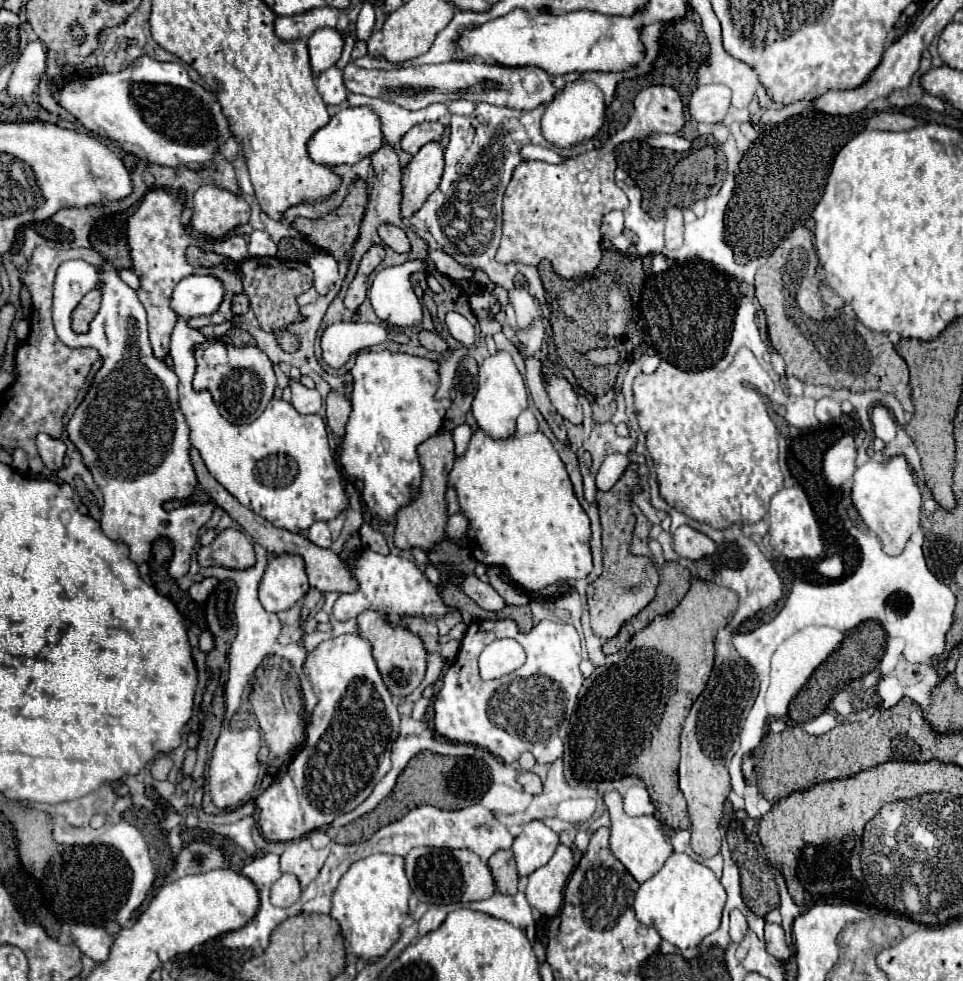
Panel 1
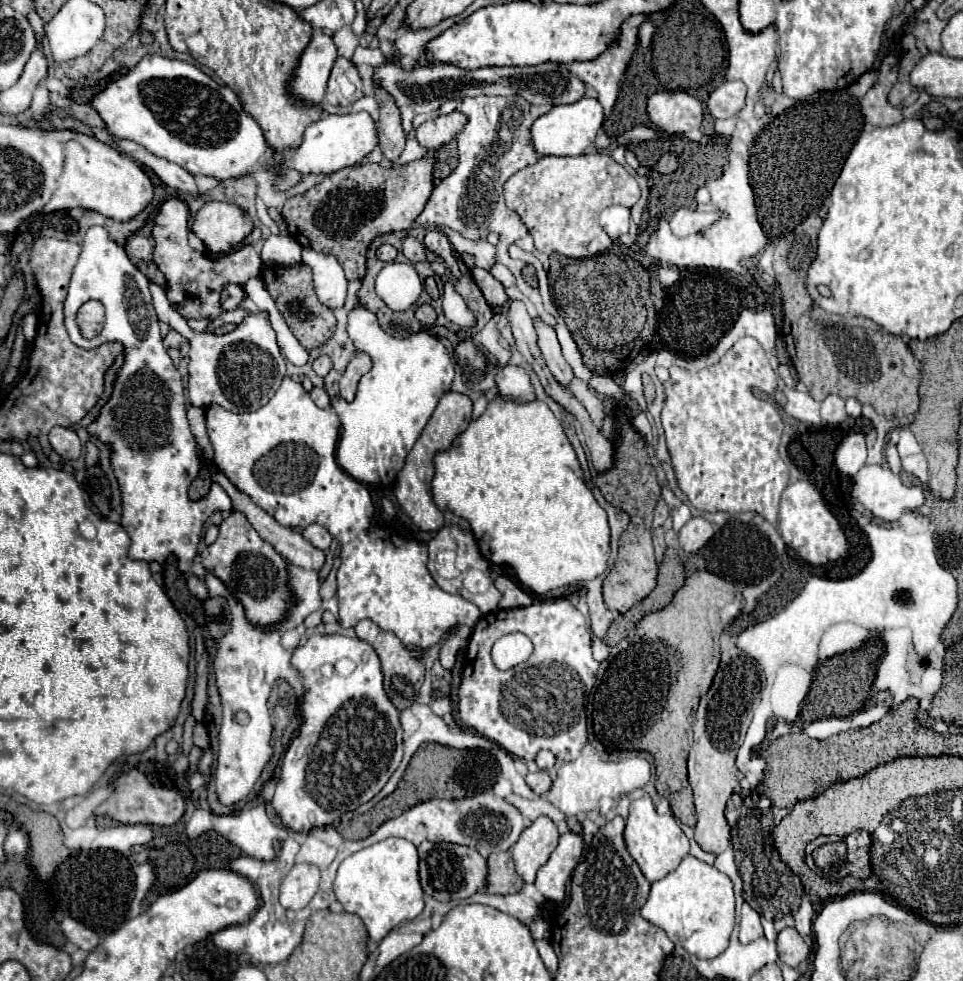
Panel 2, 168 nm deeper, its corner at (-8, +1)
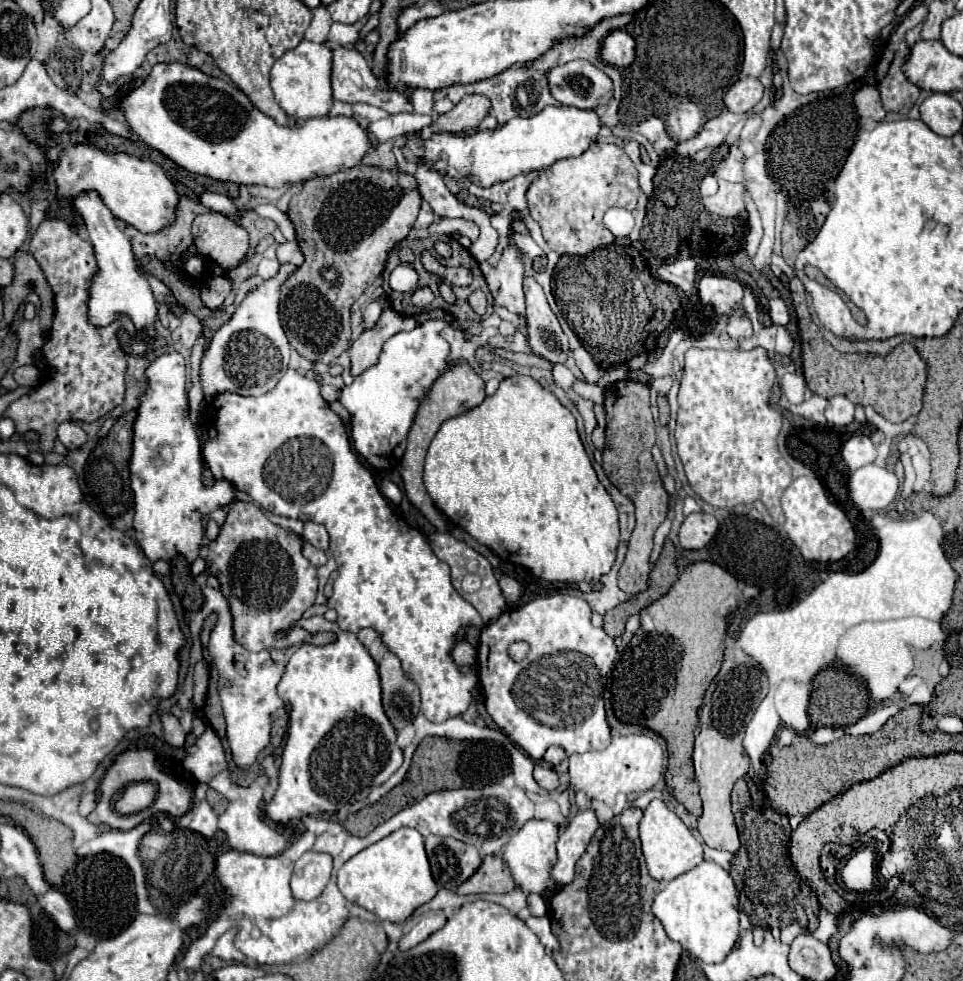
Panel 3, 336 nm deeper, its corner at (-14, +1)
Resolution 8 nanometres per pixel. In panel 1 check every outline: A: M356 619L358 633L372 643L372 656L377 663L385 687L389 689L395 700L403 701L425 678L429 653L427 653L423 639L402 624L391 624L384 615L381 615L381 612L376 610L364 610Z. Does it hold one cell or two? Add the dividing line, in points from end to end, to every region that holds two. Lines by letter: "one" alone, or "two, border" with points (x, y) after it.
A: one

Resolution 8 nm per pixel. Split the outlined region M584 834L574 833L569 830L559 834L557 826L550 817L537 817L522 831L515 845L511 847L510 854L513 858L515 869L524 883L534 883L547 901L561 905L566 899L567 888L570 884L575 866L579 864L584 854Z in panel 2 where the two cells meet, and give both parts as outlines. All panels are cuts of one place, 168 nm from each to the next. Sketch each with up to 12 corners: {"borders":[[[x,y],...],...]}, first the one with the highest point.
{"borders":[[[537,817],[522,831],[510,854],[524,883],[557,848],[556,824]],[[561,834],[534,884],[550,903],[566,899],[584,834]]]}

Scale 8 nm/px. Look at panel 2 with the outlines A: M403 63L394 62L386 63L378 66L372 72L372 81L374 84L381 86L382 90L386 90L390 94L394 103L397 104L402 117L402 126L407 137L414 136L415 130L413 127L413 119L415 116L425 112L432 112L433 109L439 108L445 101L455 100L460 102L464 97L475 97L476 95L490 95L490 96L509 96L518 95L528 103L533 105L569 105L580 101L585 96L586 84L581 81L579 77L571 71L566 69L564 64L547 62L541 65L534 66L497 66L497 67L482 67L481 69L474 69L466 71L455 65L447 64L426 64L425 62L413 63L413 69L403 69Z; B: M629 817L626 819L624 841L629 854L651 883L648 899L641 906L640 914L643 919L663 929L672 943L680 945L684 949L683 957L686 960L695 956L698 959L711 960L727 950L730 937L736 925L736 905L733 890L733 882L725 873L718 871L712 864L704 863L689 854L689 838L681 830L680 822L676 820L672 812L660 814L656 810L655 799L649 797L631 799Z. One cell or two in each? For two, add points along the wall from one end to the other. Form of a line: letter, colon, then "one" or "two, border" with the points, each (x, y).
A: one
B: two, border (688, 853), (672, 871), (651, 884)

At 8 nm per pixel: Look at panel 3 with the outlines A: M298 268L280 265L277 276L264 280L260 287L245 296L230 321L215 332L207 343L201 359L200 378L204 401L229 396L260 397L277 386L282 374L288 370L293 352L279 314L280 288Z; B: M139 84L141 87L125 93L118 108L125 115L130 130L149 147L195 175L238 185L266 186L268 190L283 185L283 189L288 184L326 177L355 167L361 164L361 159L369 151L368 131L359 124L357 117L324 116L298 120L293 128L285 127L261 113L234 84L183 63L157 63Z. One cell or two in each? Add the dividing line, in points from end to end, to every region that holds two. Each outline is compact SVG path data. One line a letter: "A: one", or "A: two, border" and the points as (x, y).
A: one
B: one

